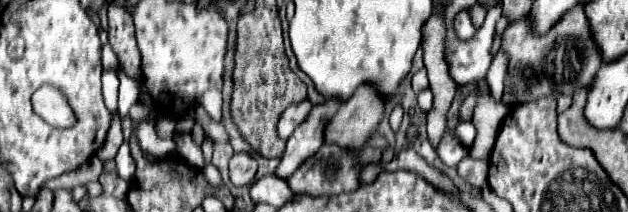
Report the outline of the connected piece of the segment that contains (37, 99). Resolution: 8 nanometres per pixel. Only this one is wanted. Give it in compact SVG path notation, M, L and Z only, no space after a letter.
M42 85L32 95L32 107L36 115L40 115L44 121L48 121L54 127L66 129L76 122L74 111L70 109L66 97L62 97L62 91L52 85Z

